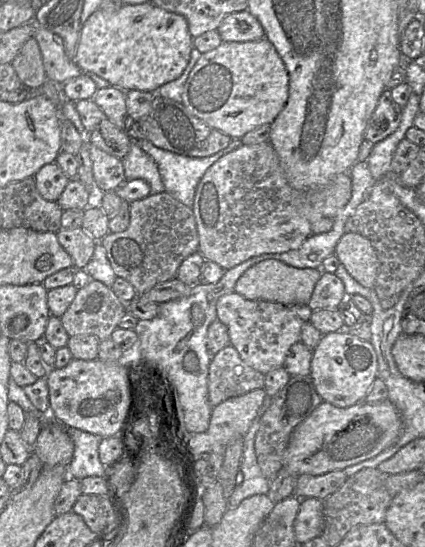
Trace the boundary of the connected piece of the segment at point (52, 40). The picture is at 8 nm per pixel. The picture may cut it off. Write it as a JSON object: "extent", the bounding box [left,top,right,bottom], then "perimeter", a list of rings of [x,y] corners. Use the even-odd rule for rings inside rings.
{"extent":[34,26,83,84],"perimeter":[[[37,26],[34,38],[41,51],[47,78],[64,84],[83,73],[75,61],[65,53],[63,41],[58,35]]]}

